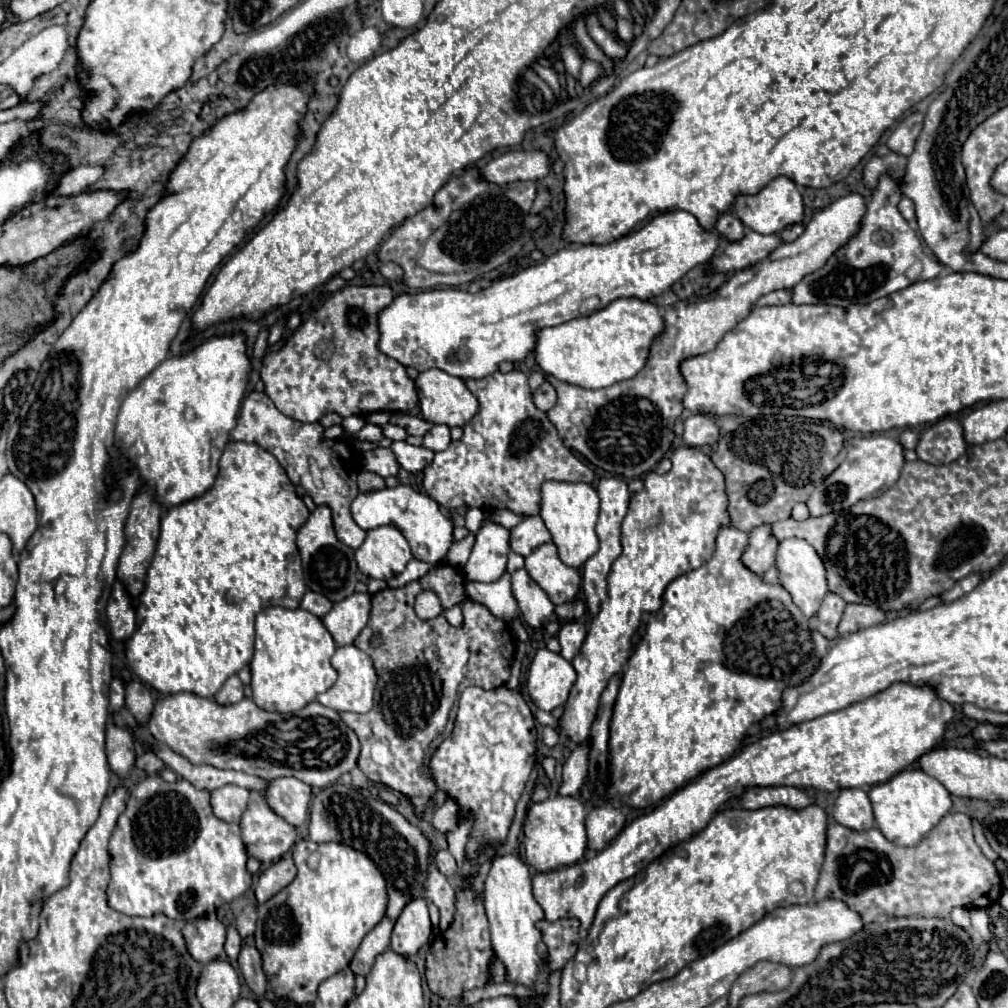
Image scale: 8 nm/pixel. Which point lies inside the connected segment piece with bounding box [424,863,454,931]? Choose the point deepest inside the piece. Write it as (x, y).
(437, 887)

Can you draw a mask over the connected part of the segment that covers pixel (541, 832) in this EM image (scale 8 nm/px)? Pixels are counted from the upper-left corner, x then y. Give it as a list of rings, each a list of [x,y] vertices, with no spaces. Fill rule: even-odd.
[[[550,797],[540,803],[530,803],[524,819],[524,849],[526,861],[536,871],[552,871],[580,861],[586,853],[584,805],[574,797]]]

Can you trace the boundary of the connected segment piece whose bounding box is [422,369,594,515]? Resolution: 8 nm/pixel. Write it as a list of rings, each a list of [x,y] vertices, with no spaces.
[[[496,371],[482,379],[466,379],[466,387],[480,403],[478,413],[464,425],[462,439],[452,441],[446,451],[436,453],[434,461],[424,467],[422,489],[440,509],[478,507],[492,511],[502,507],[522,515],[536,515],[542,481],[592,483],[594,473],[562,445],[556,427],[532,403],[522,371]]]

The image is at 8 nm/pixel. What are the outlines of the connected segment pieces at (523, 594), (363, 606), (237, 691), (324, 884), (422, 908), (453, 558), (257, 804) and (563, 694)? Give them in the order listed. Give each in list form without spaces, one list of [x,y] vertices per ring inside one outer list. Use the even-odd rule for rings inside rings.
[[[526,569],[512,573],[512,593],[518,601],[522,621],[530,627],[540,627],[554,611],[552,601],[546,597],[546,593],[542,593],[542,589],[538,589],[538,583],[528,575]]]
[[[352,593],[340,603],[334,603],[322,619],[336,645],[350,645],[366,627],[370,615],[370,593]]]
[[[238,675],[228,677],[228,681],[222,685],[222,689],[216,693],[216,701],[222,705],[230,705],[230,703],[238,703],[244,697],[244,685],[240,681]]]
[[[302,839],[294,845],[292,853],[298,875],[288,887],[258,905],[258,927],[254,941],[262,955],[262,969],[274,997],[286,999],[294,1005],[304,1005],[308,1001],[316,1001],[318,985],[326,977],[348,967],[362,937],[382,919],[382,913],[386,911],[386,881],[382,881],[382,873],[378,873],[376,865],[364,853],[346,845],[318,845],[310,839]]]
[[[412,899],[400,913],[392,931],[392,949],[402,955],[414,955],[430,937],[432,925],[426,899]]]
[[[470,533],[468,537],[464,537],[462,541],[458,541],[458,543],[454,543],[454,545],[450,547],[446,561],[450,561],[452,565],[462,565],[462,567],[464,567],[466,561],[468,561],[468,555],[470,555],[470,551],[472,551],[472,545],[474,545],[474,535]]]
[[[250,791],[240,829],[248,855],[262,865],[276,863],[296,843],[296,829],[270,809],[262,791]]]
[[[546,647],[536,651],[536,657],[528,671],[528,695],[536,707],[552,711],[558,705],[564,705],[570,687],[576,681],[576,671],[570,661],[560,653],[552,653]]]

